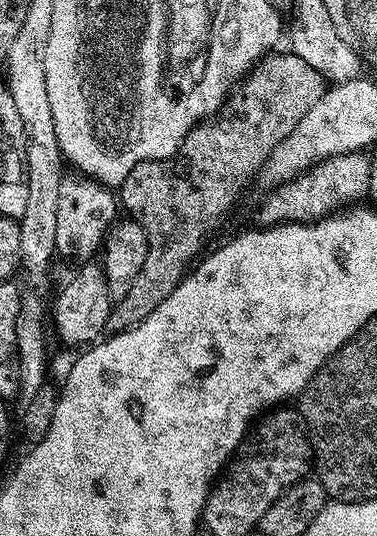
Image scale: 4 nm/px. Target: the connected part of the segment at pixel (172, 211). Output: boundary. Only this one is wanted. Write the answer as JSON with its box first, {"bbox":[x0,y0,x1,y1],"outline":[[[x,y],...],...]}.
{"bbox":[105,52,327,331],"outline":[[[292,52],[277,53],[266,54],[250,69],[248,75],[230,89],[219,113],[198,121],[173,157],[135,164],[135,168],[131,168],[131,172],[122,180],[119,202],[124,209],[126,206],[130,210],[126,211],[143,228],[145,259],[143,268],[139,268],[139,276],[135,276],[135,280],[131,280],[127,288],[127,296],[112,303],[105,325],[106,331],[130,330],[137,323],[147,320],[147,316],[151,316],[151,312],[155,312],[155,308],[159,308],[159,304],[163,304],[163,300],[171,296],[173,289],[190,269],[191,263],[202,253],[201,245],[208,240],[209,233],[220,224],[221,218],[228,216],[229,209],[240,200],[249,181],[260,175],[261,167],[265,165],[273,149],[292,132],[303,116],[307,116],[307,112],[311,112],[311,107],[319,101],[319,96],[325,94],[327,80],[319,72],[315,72],[311,64],[299,60],[299,56]]]}

